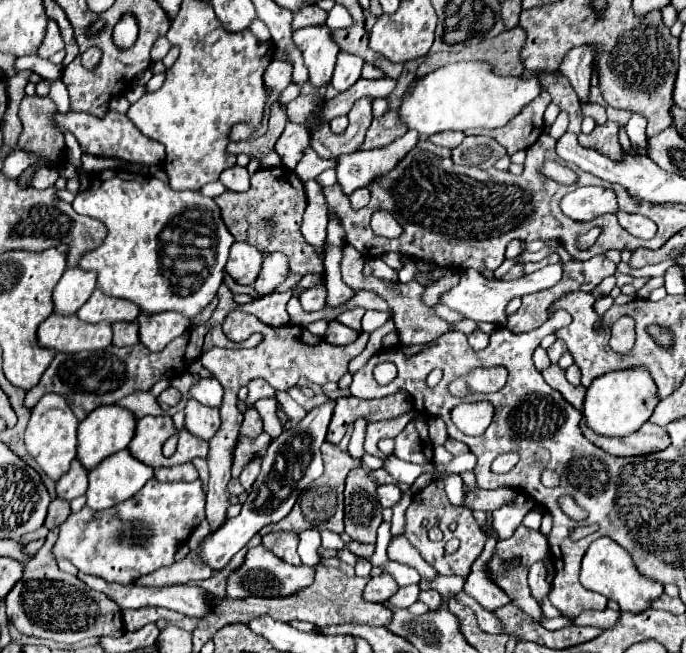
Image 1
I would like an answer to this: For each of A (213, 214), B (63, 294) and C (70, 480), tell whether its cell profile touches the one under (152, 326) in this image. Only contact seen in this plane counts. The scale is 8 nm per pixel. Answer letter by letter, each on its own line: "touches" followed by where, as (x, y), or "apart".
A: touches (167, 310)
B: apart
C: apart

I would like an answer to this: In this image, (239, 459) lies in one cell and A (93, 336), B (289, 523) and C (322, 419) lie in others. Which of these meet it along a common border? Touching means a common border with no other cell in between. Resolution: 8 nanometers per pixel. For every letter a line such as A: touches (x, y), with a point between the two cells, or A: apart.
A: apart
B: apart
C: touches (266, 447)

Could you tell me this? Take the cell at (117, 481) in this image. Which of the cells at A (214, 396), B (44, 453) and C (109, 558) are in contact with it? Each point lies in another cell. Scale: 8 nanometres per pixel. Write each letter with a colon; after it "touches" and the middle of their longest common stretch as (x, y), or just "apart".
A: apart
B: apart
C: touches (119, 502)

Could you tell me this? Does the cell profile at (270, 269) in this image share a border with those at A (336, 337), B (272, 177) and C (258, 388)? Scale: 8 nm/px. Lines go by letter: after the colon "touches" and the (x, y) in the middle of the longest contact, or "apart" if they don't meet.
A: apart
B: touches (284, 254)
C: apart

